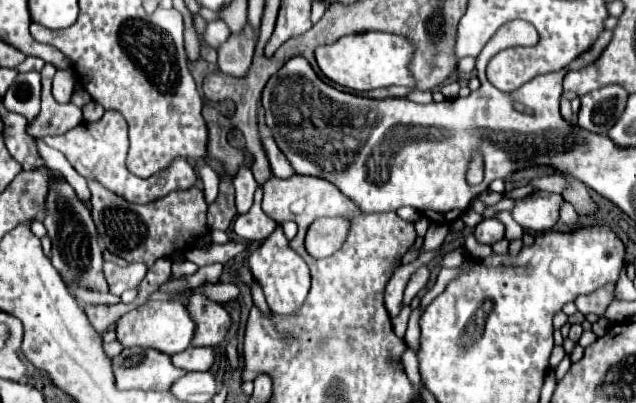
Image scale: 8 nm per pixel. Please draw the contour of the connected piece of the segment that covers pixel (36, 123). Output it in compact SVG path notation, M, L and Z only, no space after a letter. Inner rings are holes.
M45 65L41 69L41 111L39 115L29 121L27 125L27 135L29 137L43 137L43 135L63 135L65 131L77 127L83 122L83 113L81 107L68 102L67 105L61 105L53 99L51 95L51 79L55 75L53 65Z

